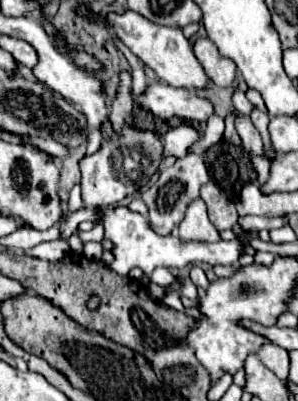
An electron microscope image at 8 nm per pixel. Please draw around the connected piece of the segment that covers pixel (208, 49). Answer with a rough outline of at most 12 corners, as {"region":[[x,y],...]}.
{"region":[[209,38],[193,44],[205,74],[221,88],[235,78],[237,66],[221,56]]}

